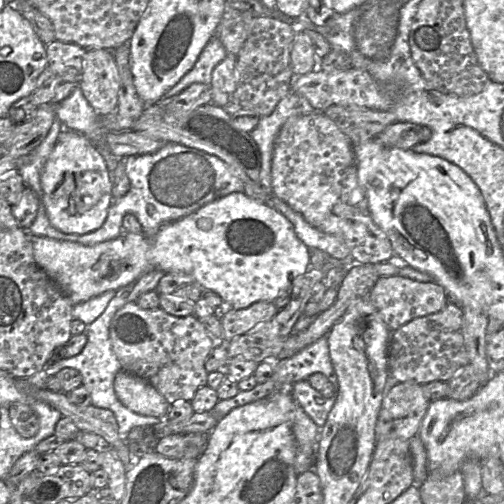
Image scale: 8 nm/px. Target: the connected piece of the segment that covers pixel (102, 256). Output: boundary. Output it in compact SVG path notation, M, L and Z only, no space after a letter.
M242 192L230 193L184 218L164 224L152 238L143 233L122 232L117 238L93 246L31 235L30 241L36 263L73 305L109 290L117 291L145 272L161 270L165 274L183 272L194 276L203 289L216 293L230 308L238 310L256 302L273 302L280 293L289 291L293 280L310 267L309 248L297 237L289 219Z

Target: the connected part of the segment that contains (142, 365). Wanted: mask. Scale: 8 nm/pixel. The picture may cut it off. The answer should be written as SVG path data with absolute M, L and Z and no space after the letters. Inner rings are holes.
M129 302L116 312L111 321L110 341L122 369L147 380L170 406L177 401L191 402L196 392L206 386L209 373L205 369L205 362L216 341L194 315L177 317L160 307L145 310L136 302Z

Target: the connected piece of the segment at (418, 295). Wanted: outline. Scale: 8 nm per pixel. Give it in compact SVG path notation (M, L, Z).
M398 275L379 277L368 298L391 332L415 318L439 312L450 301L445 289L437 282L418 282Z

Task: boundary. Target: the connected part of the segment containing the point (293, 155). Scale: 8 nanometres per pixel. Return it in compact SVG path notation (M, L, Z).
M314 111L290 117L281 127L274 142L271 193L299 212L314 227L342 238L354 263L388 262L395 253L389 238L374 224L370 215L365 192L358 183L353 147L350 139L323 112Z

